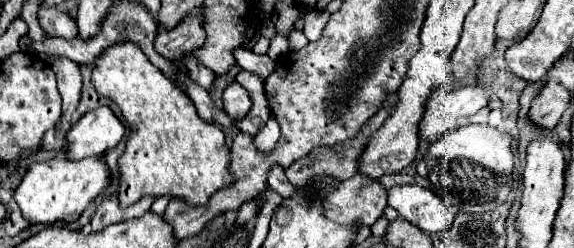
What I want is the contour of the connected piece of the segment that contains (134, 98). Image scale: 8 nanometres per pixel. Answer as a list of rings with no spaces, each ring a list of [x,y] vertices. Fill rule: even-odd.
[[[134,43],[106,49],[92,69],[98,93],[112,99],[128,123],[126,151],[120,157],[120,205],[126,209],[142,197],[182,199],[190,207],[206,207],[210,197],[234,185],[230,149],[220,127],[198,117],[194,103],[176,89]]]

